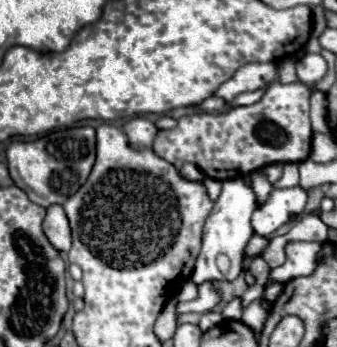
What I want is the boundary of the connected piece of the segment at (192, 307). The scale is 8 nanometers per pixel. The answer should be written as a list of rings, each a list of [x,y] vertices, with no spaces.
[[[204,281],[198,285],[198,297],[188,303],[178,303],[178,313],[206,313],[212,311],[220,303],[220,293],[214,289],[212,281]]]

